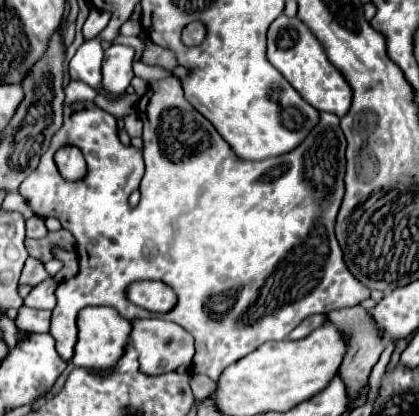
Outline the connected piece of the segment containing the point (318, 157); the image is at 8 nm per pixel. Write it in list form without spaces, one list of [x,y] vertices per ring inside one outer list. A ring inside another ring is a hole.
[[[144,39],[140,61],[159,65],[169,71],[168,77],[150,81],[146,95],[138,101],[136,111],[144,123],[144,159],[136,147],[124,147],[120,143],[116,133],[116,119],[110,113],[98,109],[92,101],[76,101],[66,107],[64,125],[54,135],[46,155],[42,155],[40,165],[24,179],[18,189],[36,217],[56,217],[62,227],[68,229],[76,239],[80,273],[58,285],[58,303],[52,311],[52,325],[48,331],[56,341],[56,351],[60,357],[70,361],[74,355],[78,311],[88,305],[112,305],[128,321],[136,317],[160,317],[182,325],[196,339],[192,371],[204,373],[216,381],[230,365],[230,361],[246,357],[266,341],[286,339],[288,333],[296,329],[306,317],[314,313],[356,307],[368,299],[370,289],[362,287],[362,283],[350,275],[334,235],[334,219],[344,197],[346,169],[346,139],[340,129],[340,119],[332,113],[320,113],[318,125],[314,125],[310,135],[306,135],[302,145],[296,149],[262,161],[244,161],[230,149],[214,125],[186,101],[180,89],[180,79],[173,73],[178,61],[170,50],[152,43],[150,39]],[[164,147],[184,147],[184,151],[166,153]],[[138,185],[142,199],[138,207],[130,207],[130,193],[138,189]],[[144,279],[162,281],[174,289],[178,295],[178,305],[174,311],[154,315],[152,311],[146,311],[128,301],[126,287]]]

